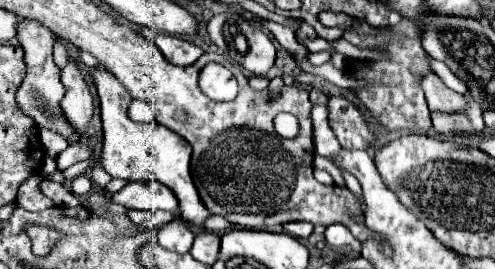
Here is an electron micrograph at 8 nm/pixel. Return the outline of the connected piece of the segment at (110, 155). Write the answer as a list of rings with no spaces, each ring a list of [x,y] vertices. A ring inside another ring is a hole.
[[[104,66],[90,68],[92,80],[98,90],[100,108],[102,108],[102,126],[104,126],[104,144],[100,154],[100,166],[112,176],[122,180],[154,180],[162,182],[174,190],[180,200],[180,218],[188,224],[202,224],[208,218],[192,176],[190,176],[190,146],[176,132],[160,126],[158,122],[140,124],[128,118],[128,106],[132,96],[124,90],[124,84],[118,78],[112,78]]]

